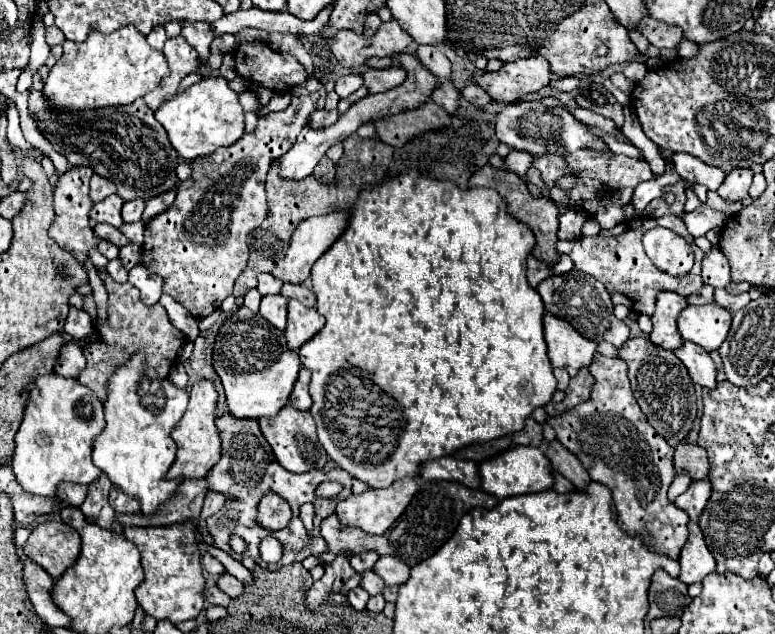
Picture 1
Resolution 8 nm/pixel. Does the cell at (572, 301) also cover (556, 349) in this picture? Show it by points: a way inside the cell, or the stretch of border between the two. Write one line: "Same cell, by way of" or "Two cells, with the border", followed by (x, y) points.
Two cells, with the border (546, 312), (559, 317), (559, 319), (564, 319), (585, 339), (590, 339), (597, 344)

